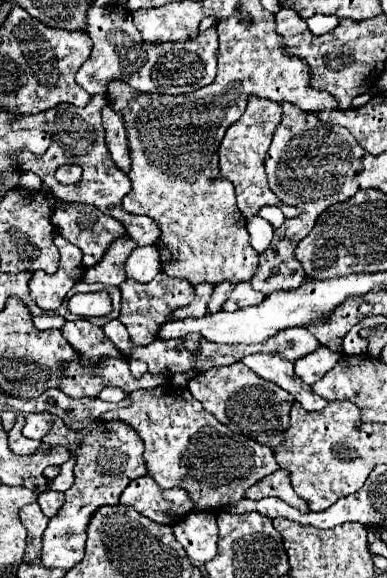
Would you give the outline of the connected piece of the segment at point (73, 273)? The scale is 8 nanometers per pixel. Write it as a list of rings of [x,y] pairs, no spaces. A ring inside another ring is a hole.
[[[60,235],[54,237],[54,243],[58,245],[62,255],[58,271],[54,275],[36,271],[28,283],[30,295],[44,311],[56,311],[58,305],[62,305],[66,293],[82,279],[82,273],[84,273],[80,249],[64,241]]]

